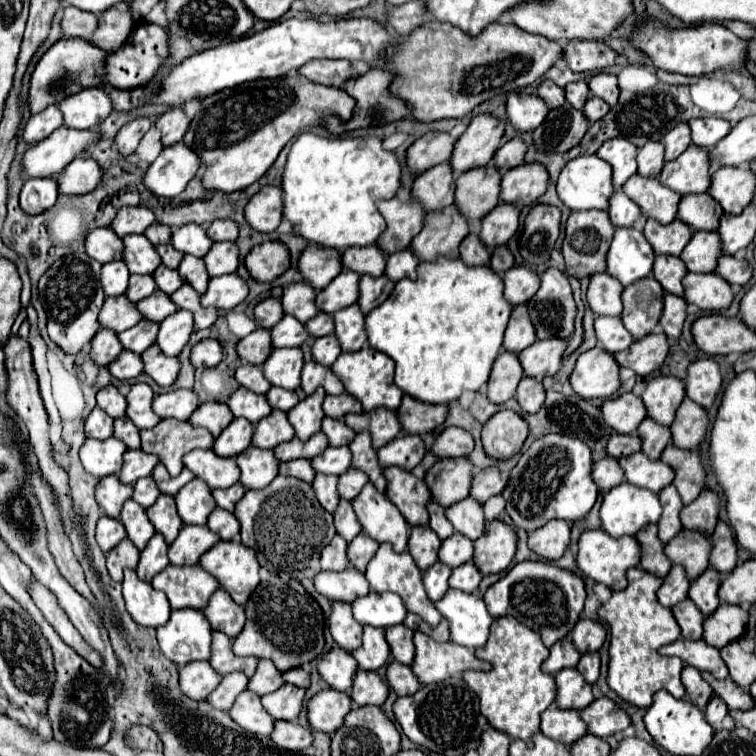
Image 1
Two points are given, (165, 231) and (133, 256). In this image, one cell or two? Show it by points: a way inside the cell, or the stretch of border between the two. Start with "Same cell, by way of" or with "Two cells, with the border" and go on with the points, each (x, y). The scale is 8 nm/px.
Two cells, with the border (145, 234), (145, 236), (156, 246)

